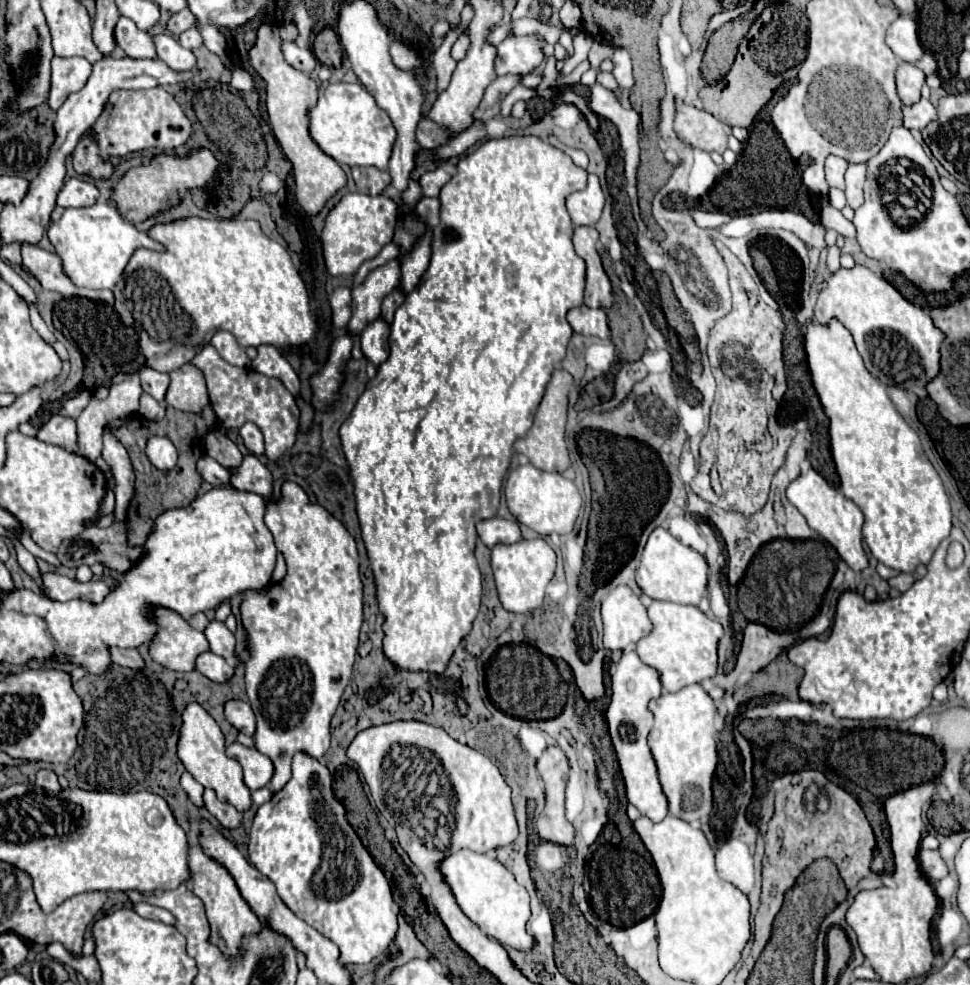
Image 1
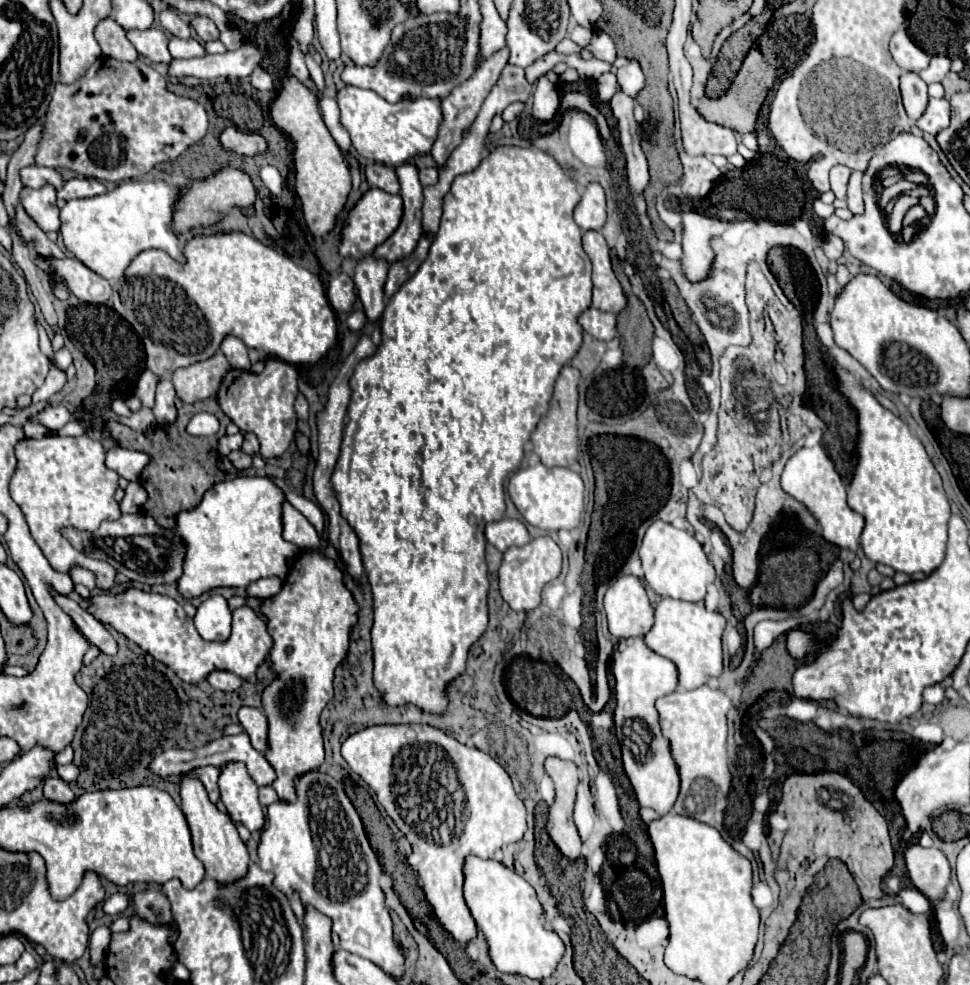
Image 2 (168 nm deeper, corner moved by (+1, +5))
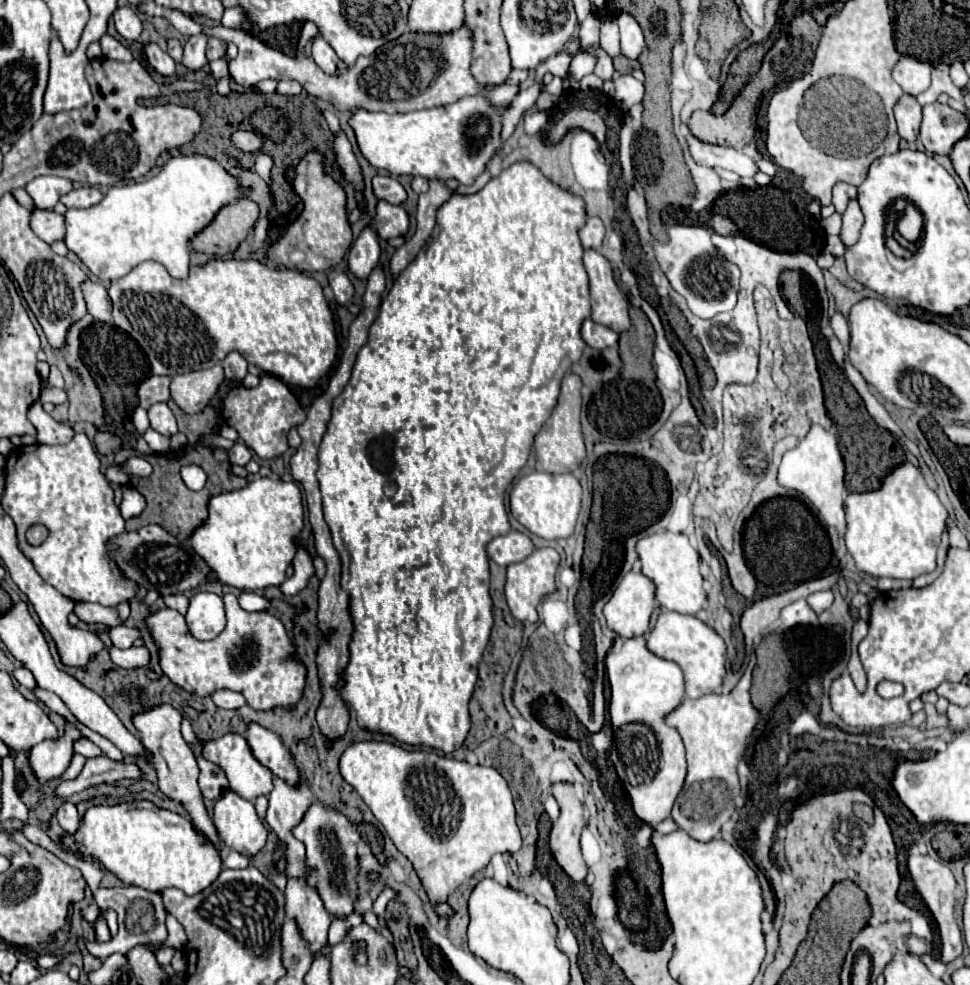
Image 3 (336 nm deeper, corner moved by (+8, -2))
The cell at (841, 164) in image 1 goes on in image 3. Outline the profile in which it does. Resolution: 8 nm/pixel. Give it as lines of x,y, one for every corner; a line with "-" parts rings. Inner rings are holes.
835,183
833,187
833,205
837,209
837,213
843,213
847,207
849,199
855,199
857,195
857,187
849,185
849,183

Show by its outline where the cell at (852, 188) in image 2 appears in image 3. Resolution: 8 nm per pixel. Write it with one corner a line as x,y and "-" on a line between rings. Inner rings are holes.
851,199
843,213
843,227
841,227
841,239
843,239
845,247
853,245
857,241
861,227
863,227
863,213
859,209
859,203
855,199

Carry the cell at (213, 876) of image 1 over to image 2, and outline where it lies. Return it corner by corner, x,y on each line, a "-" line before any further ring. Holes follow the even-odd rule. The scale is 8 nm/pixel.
180,774
180,796
182,796
184,816
186,816
190,832
192,832
194,854
204,864
206,874
224,882
224,884
246,876
248,864
250,864
248,850
246,850
244,842
240,840
236,824
232,822
232,818
226,812
220,812
218,806
210,802
204,784
200,784
198,778

